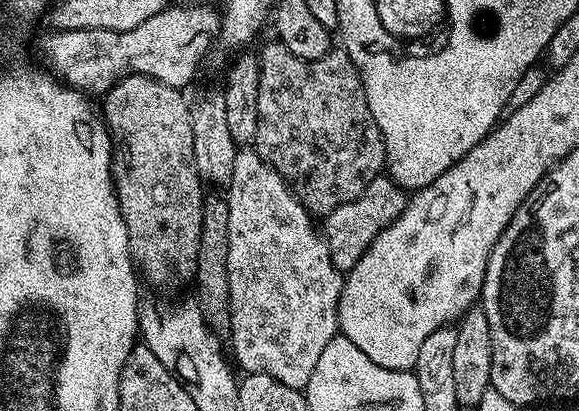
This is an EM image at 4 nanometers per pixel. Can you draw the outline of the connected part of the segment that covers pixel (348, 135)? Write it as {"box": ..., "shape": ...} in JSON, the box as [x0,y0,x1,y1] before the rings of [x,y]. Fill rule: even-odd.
{"box":[253,43,386,219],"shape":[[[281,43],[266,45],[257,54],[259,63],[259,131],[253,141],[271,167],[276,170],[297,197],[298,202],[315,218],[324,219],[336,207],[352,203],[376,179],[386,164],[386,148],[380,127],[372,119],[368,99],[356,63],[341,47],[331,48],[320,59],[305,61]]]}

